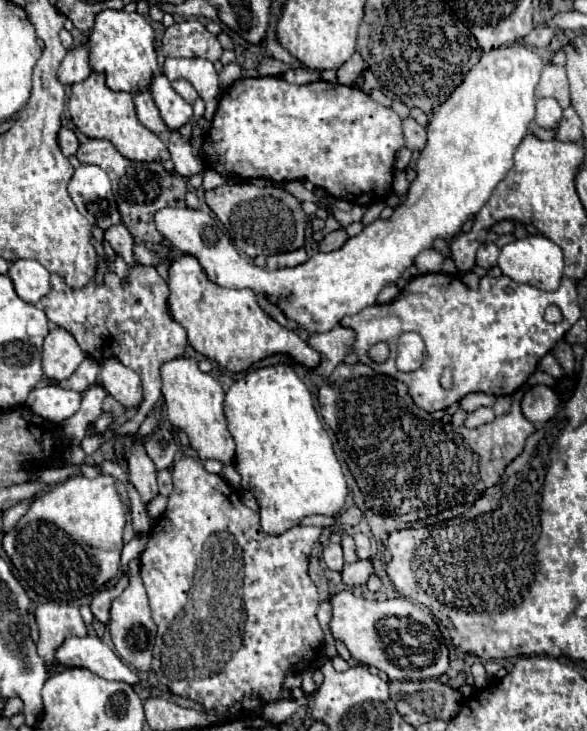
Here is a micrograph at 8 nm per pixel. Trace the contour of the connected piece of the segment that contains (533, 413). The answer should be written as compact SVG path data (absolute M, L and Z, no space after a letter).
M535 386L525 392L521 400L521 412L529 422L545 424L555 416L557 404L559 404L559 398L551 388Z

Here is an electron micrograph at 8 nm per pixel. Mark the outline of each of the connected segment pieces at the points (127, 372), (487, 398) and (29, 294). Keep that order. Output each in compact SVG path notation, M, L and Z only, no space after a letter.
M103 360L99 364L99 380L107 388L107 392L115 400L119 400L127 410L137 410L141 406L141 378L131 368L119 364L119 360Z
M477 392L477 394L467 394L467 396L459 402L461 410L467 412L467 414L475 412L475 410L481 408L481 406L489 406L489 408L491 408L493 404L495 404L495 396L491 396L491 394L481 394L481 392Z
M15 260L9 264L9 278L13 280L15 292L25 302L35 304L43 298L49 288L49 272L37 260Z

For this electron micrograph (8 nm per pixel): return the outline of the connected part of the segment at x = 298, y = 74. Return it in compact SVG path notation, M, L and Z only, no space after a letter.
M289 68L281 76L291 84L311 84L311 82L321 80L321 74L309 68Z

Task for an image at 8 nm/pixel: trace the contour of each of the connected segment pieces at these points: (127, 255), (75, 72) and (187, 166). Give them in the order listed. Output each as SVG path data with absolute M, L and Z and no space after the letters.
M117 224L117 226L111 226L105 230L105 240L113 246L113 250L117 254L123 256L123 260L131 266L131 264L137 264L135 258L133 258L133 236L127 232L127 228L123 224Z
M83 44L67 52L67 56L59 66L57 78L61 84L77 84L77 82L83 82L89 74L91 74L91 66L87 58L87 46Z
M171 130L169 152L171 152L171 160L175 164L175 172L177 174L181 174L185 178L191 178L195 174L203 174L205 172L205 164L193 154L191 142L187 138L183 138L179 130Z

